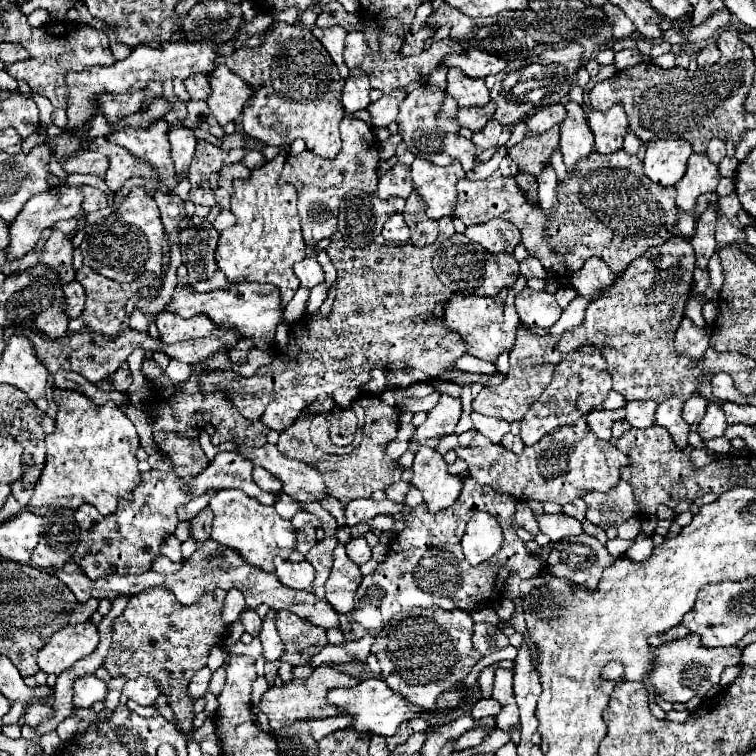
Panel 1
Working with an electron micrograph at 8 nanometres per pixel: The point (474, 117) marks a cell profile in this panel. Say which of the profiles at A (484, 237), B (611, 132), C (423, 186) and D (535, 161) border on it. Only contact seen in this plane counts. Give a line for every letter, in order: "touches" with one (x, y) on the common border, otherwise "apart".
A: apart
B: apart
C: apart
D: apart

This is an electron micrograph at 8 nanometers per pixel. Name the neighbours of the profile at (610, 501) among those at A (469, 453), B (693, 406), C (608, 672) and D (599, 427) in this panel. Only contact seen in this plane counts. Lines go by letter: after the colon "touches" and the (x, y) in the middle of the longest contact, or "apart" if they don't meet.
A: touches (601, 491)
B: apart
C: apart
D: apart

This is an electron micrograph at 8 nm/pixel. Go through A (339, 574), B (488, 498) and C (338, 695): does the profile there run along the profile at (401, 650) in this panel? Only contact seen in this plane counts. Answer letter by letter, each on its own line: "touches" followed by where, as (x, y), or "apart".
A: apart
B: touches (422, 607)
C: touches (402, 695)

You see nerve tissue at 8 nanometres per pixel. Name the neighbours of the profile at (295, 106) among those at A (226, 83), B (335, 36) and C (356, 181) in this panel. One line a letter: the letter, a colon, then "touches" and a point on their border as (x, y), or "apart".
A: touches (242, 79)
B: touches (328, 53)
C: touches (339, 149)

